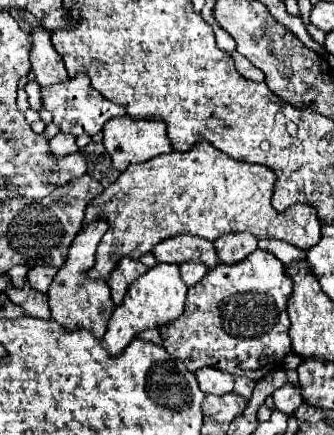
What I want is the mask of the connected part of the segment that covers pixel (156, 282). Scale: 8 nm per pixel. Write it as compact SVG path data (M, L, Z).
M157 264L155 268L151 268L147 274L139 276L131 284L123 304L115 306L109 326L107 326L107 332L101 340L103 348L107 348L107 352L111 356L117 356L119 352L123 352L123 348L127 348L127 344L131 340L137 338L139 332L151 330L151 328L157 330L163 324L177 320L183 314L185 296L187 296L187 286L183 284L183 280L179 276L179 266L177 264Z

